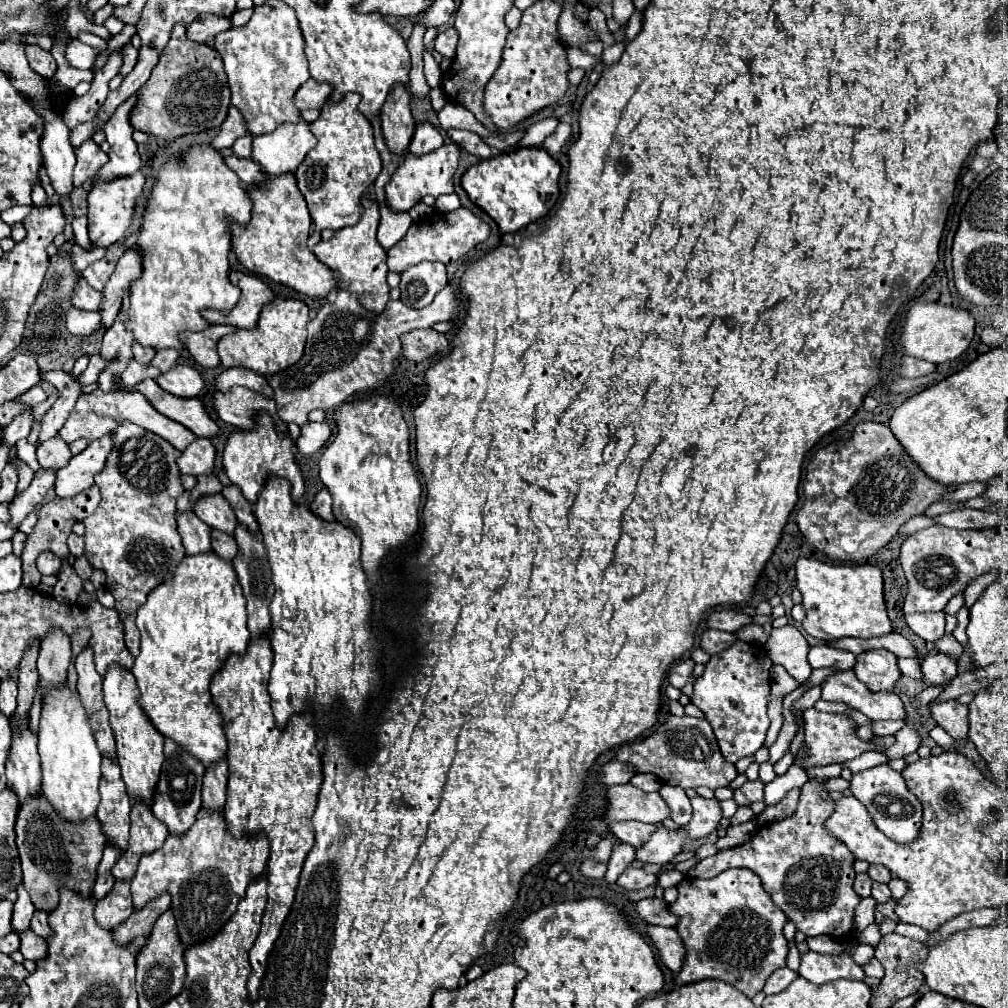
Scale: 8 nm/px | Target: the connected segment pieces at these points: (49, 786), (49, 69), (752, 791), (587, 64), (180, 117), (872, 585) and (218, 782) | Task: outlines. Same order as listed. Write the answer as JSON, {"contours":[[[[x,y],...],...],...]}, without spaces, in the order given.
{"contours":[[[[67,685],[51,689],[45,697],[41,723],[39,723],[39,755],[41,755],[41,793],[55,807],[55,811],[71,821],[83,823],[97,813],[99,779],[101,779],[101,753],[95,745],[93,731],[81,699],[69,691]]],[[[25,45],[25,55],[27,55],[27,61],[29,61],[29,67],[35,73],[49,79],[57,71],[57,63],[55,63],[53,55],[49,51],[41,49],[39,45]]],[[[747,781],[745,785],[741,785],[739,789],[735,789],[735,795],[733,795],[733,801],[743,807],[743,805],[751,805],[755,801],[763,801],[765,795],[763,795],[763,783],[761,781]]],[[[567,47],[567,59],[571,67],[581,67],[581,69],[591,69],[591,55],[587,55],[575,47]]],[[[175,25],[171,41],[163,49],[151,79],[137,95],[139,101],[131,113],[131,125],[137,131],[161,137],[165,141],[219,127],[225,121],[231,105],[231,91],[219,53],[209,45],[187,39],[183,25]]],[[[799,559],[797,561],[797,589],[803,595],[805,619],[803,629],[821,641],[835,641],[841,637],[879,637],[891,633],[891,621],[885,611],[883,603],[883,577],[881,569],[875,565],[837,565],[837,563],[823,563],[817,559]]],[[[221,761],[217,767],[209,767],[203,779],[203,809],[221,813],[225,807],[227,789],[227,763]]]]}

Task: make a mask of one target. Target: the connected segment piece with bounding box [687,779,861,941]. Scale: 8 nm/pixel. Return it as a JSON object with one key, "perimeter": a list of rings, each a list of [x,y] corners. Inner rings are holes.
{"perimeter":[[[809,779],[801,789],[797,811],[791,817],[761,827],[753,839],[739,847],[717,851],[699,861],[687,871],[687,875],[711,879],[729,867],[747,867],[763,879],[763,887],[771,895],[773,903],[807,937],[831,935],[841,941],[845,935],[845,941],[849,941],[853,939],[855,907],[861,897],[853,891],[853,853],[823,829],[833,807],[829,793],[821,789],[821,779]]]}

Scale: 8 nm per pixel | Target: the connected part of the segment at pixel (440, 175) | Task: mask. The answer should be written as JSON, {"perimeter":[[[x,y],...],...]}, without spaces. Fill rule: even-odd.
{"perimeter":[[[457,143],[441,145],[439,149],[435,149],[427,155],[419,155],[419,157],[409,153],[403,159],[403,163],[397,167],[397,171],[391,175],[391,181],[385,185],[387,203],[395,211],[409,211],[425,195],[439,197],[443,193],[453,193],[453,173],[459,165],[459,157],[461,157],[461,147]]]}

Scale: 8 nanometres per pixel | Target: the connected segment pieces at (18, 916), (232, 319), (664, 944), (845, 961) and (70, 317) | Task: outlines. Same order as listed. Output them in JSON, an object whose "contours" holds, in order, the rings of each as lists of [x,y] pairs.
{"contours":[[[[23,885],[17,887],[17,903],[15,903],[15,909],[13,909],[13,931],[15,933],[21,933],[21,931],[27,931],[29,929],[29,923],[31,923],[31,917],[35,913],[35,907],[27,895],[27,891],[23,889]]],[[[233,271],[231,281],[235,285],[239,285],[239,289],[241,289],[241,299],[239,299],[237,307],[227,315],[223,315],[219,311],[205,311],[203,317],[211,323],[225,323],[225,325],[233,325],[239,329],[257,327],[261,309],[275,299],[273,289],[259,277],[243,273],[243,271]]],[[[645,925],[645,935],[657,947],[661,963],[667,965],[673,973],[677,973],[681,969],[681,963],[683,963],[683,957],[685,957],[685,947],[683,947],[679,933],[673,927]]],[[[845,947],[845,953],[839,957],[829,957],[815,951],[807,951],[805,955],[801,955],[799,975],[815,985],[825,985],[837,979],[863,981],[865,979],[863,967],[859,967],[847,953],[849,953],[849,947]]],[[[73,309],[67,313],[67,329],[73,335],[93,335],[101,331],[101,315],[93,311]]]]}

